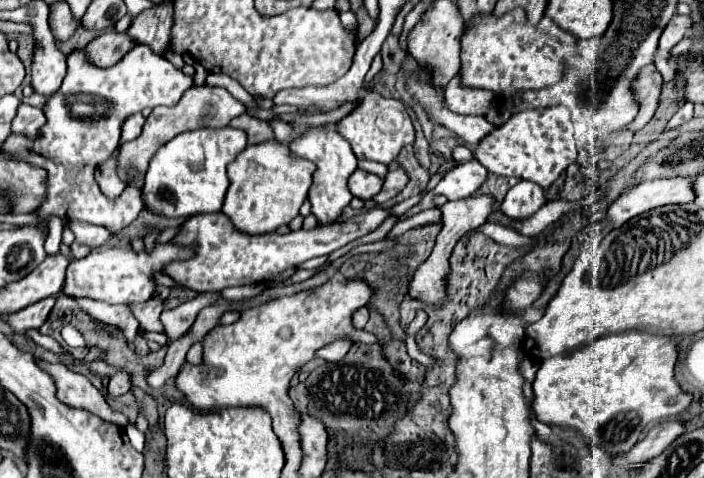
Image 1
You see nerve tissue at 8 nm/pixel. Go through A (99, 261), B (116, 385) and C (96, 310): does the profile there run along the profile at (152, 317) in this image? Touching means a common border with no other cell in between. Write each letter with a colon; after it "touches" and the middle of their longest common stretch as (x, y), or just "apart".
A: touches (143, 301)
B: apart
C: touches (135, 316)

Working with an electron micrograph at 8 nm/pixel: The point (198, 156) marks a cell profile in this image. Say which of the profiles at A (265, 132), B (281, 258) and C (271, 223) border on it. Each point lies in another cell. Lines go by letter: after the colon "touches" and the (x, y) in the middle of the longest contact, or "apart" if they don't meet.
A: touches (241, 129)
B: touches (202, 213)
C: touches (228, 177)

